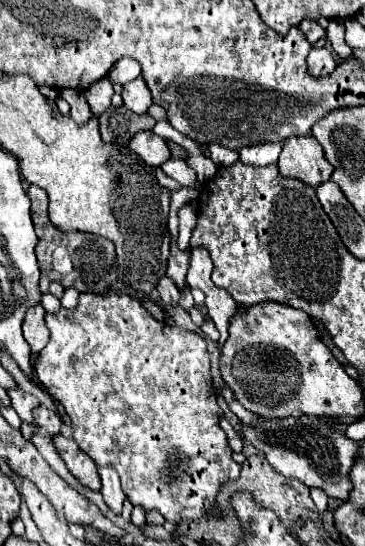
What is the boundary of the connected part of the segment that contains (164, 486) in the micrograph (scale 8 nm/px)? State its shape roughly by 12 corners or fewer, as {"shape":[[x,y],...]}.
{"shape":[[125,293],[47,313],[35,377],[135,507],[239,477],[207,341]]}

